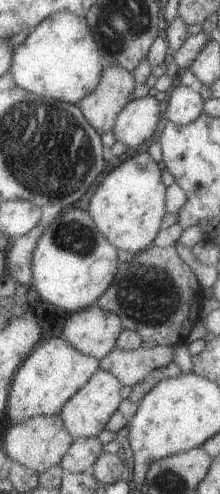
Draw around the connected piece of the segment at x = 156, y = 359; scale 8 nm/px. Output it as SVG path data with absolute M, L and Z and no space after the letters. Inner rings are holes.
M143 346L135 351L117 348L102 360L102 368L114 373L124 386L134 388L144 382L151 372L170 366L174 359L174 347Z

